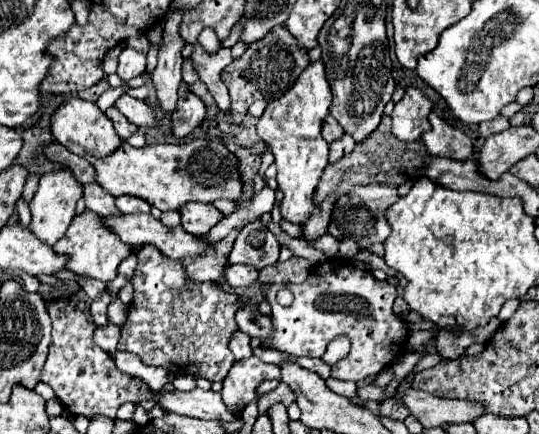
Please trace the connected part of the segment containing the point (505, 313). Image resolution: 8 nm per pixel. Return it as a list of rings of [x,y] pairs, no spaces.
[[[519,299],[507,300],[499,312],[498,318],[501,322],[505,322],[512,317],[512,315],[517,311],[521,301]]]

